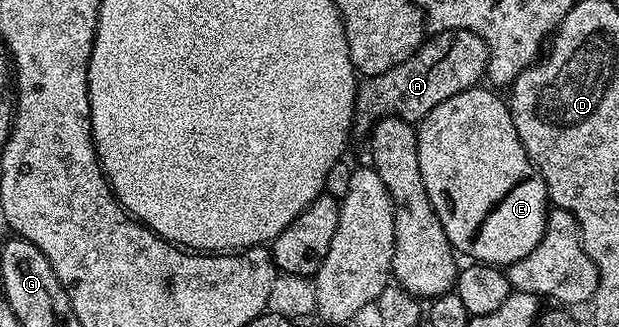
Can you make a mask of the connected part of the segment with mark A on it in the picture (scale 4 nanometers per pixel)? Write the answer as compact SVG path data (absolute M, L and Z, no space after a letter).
M455 29L449 34L446 46L438 53L438 45L431 39L423 40L419 49L392 71L384 71L384 75L363 80L358 91L358 100L354 103L354 129L369 134L375 123L382 117L399 117L411 123L420 123L432 111L432 107L440 107L444 99L452 99L452 95L460 95L460 91L468 91L479 84L478 80L486 77L486 64L490 58L490 52L486 49L484 39L467 29Z

